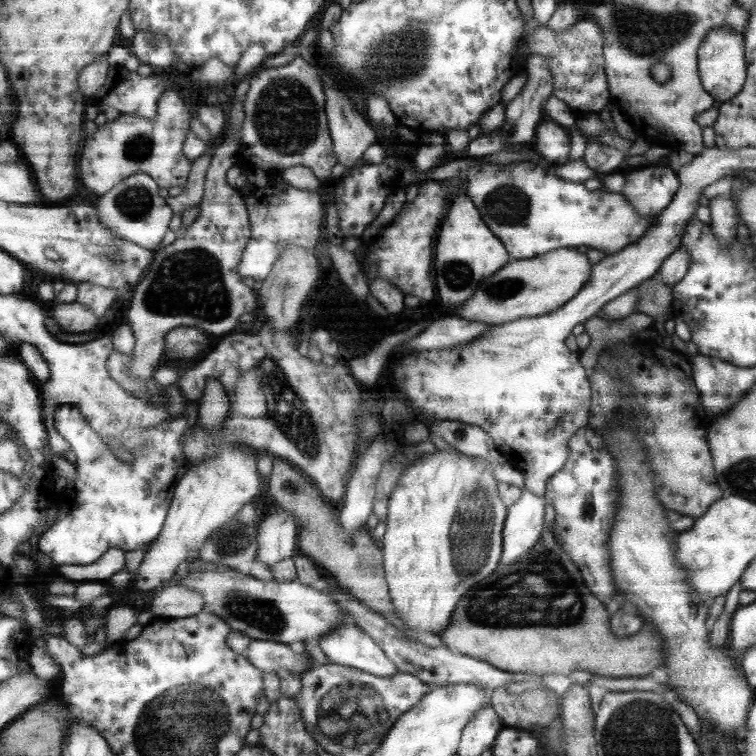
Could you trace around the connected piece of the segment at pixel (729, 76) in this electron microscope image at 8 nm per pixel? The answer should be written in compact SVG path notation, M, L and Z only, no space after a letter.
M716 27L710 30L704 40L704 50L700 50L700 70L699 74L704 74L703 86L708 86L712 94L716 94L715 100L725 103L732 100L736 94L742 92L743 86L747 82L747 59L746 59L746 42L736 31L730 27Z

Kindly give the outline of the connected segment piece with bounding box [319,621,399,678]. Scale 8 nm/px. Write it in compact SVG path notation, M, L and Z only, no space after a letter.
M353 621L341 622L328 637L319 641L330 663L349 666L382 678L399 672L397 664Z

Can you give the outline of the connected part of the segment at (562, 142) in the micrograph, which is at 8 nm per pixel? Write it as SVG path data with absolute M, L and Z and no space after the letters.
M539 122L535 132L538 152L550 164L568 163L570 150L570 131L555 122Z

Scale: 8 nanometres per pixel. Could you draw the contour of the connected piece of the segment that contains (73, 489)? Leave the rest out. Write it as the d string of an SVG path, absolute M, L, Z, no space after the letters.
M188 405L187 410L178 419L146 430L146 433L142 435L145 452L140 456L134 456L132 463L123 463L117 459L78 409L60 407L55 412L55 427L71 445L71 450L76 454L77 460L75 463L77 479L73 484L68 485L57 498L60 513L55 523L40 536L37 545L40 551L55 562L55 567L65 564L86 566L96 562L109 548L120 548L128 552L144 544L150 544L156 536L159 536L164 529L167 514L174 501L174 488L186 472L187 459L183 454L184 436L198 422L198 405Z

